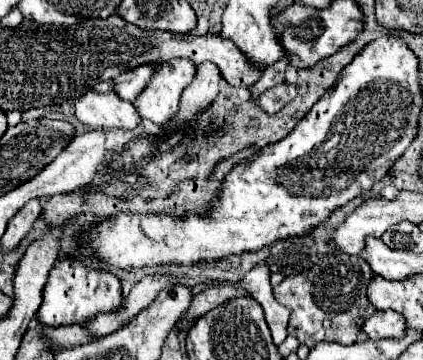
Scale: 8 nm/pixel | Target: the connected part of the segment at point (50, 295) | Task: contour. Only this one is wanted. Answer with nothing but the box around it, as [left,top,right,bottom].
[37,261,123,325]

